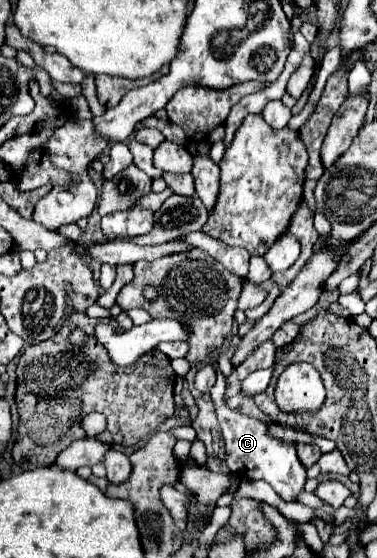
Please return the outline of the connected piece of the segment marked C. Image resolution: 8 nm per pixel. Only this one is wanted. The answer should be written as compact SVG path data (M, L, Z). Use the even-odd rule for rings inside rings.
M212 360L212 366L216 370L216 384L212 386L212 400L216 406L222 438L224 438L224 450L226 450L226 466L234 476L240 478L252 478L252 480L264 480L268 482L286 502L294 500L296 494L304 490L306 482L306 468L300 464L296 456L296 446L294 444L284 444L268 434L268 424L254 420L250 416L244 416L240 412L234 412L226 406L224 402L224 386L226 386L226 376L220 372L216 360Z

